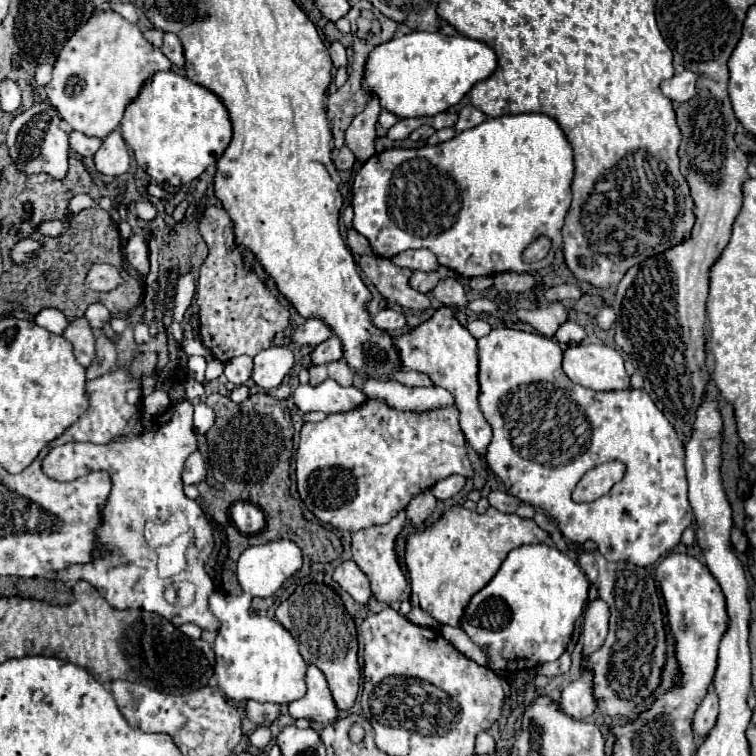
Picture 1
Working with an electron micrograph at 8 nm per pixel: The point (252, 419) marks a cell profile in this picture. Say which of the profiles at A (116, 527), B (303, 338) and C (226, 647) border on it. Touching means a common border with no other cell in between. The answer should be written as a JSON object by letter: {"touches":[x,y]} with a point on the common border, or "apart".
{"A":{"touches":[206,513]},"B":"apart","C":{"touches":[230,593]}}

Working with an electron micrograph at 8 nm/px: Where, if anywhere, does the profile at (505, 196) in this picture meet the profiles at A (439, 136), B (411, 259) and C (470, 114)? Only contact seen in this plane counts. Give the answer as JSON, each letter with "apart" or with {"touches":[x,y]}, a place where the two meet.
{"A":{"touches":[440,142]},"B":{"touches":[419,248]},"C":{"touches":[472,126]}}

